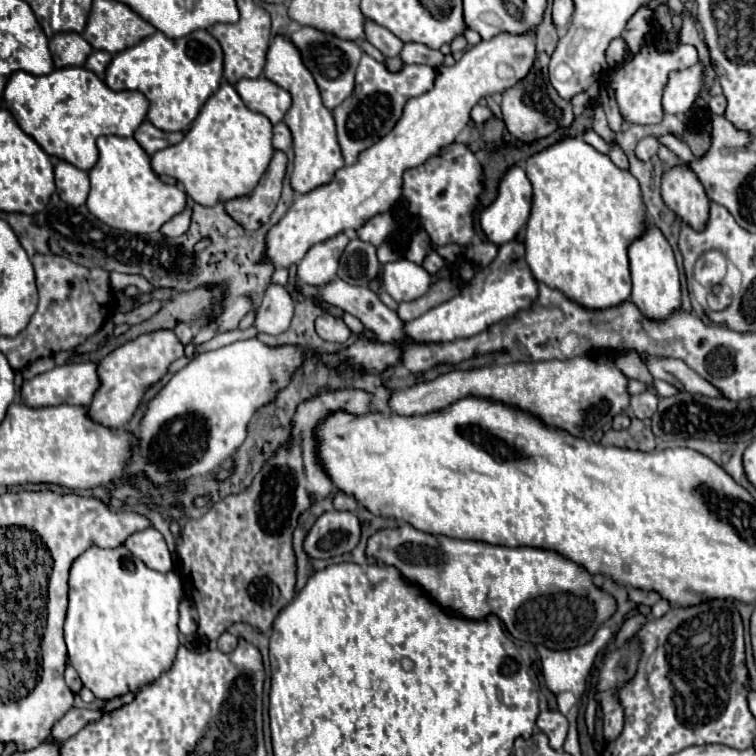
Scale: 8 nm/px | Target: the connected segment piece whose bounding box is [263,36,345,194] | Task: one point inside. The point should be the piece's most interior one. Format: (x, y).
(317, 155)

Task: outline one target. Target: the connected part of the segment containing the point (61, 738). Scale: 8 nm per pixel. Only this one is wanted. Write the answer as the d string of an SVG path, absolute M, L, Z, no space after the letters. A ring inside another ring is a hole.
M71 708L61 720L57 720L51 728L49 738L55 744L63 744L67 738L71 738L73 734L77 734L83 726L87 726L89 722L95 722L101 718L101 710L79 710L79 708Z

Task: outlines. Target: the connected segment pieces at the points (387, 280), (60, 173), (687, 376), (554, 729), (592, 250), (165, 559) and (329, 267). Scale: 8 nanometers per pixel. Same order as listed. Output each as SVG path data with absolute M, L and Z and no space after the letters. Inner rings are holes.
M407 258L385 264L381 276L381 286L397 302L409 302L423 296L431 284L431 276L427 274L427 270Z
M59 160L59 164L55 166L55 184L57 194L63 202L71 206L85 204L89 194L89 174L85 170L79 170L73 164Z
M647 356L645 358L649 372L653 374L655 380L665 380L681 390L691 390L693 394L711 394L711 398L721 396L715 386L711 386L705 378L699 378L693 368L689 368L683 360L679 358L667 358L667 356Z
M545 710L537 718L537 726L547 734L551 748L561 750L567 736L567 718L559 710Z
M565 136L525 162L533 184L531 214L525 224L525 260L539 282L561 290L587 308L607 308L629 300L627 246L643 234L645 204L639 182L577 136Z
M147 528L141 532L135 532L125 540L125 546L145 562L145 566L157 570L157 572L171 572L173 570L173 558L165 544L165 538L155 528Z
M339 234L339 238L331 238L331 242L313 246L305 254L305 258L297 264L299 280L313 288L333 282L337 278L339 258L341 258L347 242L349 242L349 238L345 234Z

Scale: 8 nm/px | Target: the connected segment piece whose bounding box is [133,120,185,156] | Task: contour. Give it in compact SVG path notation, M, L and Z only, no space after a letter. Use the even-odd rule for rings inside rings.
M145 120L137 130L135 130L135 140L139 142L139 146L151 156L157 150L163 150L167 146L177 144L185 134L183 132L163 132L159 128L155 128L149 120Z

